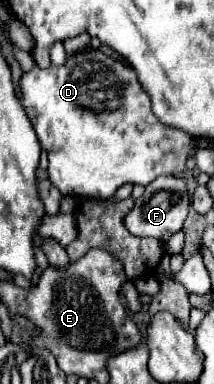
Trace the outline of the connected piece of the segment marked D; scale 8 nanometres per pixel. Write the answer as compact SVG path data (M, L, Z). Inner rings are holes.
M84 48L68 56L62 66L34 66L22 74L18 90L40 144L48 152L48 178L62 196L92 196L106 200L128 182L148 186L158 176L178 176L186 168L186 160L196 144L190 134L164 126L154 116L150 96L140 86L138 76L128 62L108 56L102 50Z

